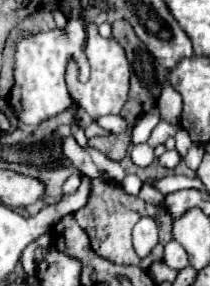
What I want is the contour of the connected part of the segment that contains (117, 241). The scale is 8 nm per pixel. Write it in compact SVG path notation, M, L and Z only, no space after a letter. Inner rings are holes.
M101 178L93 180L93 190L89 196L89 202L77 210L75 214L77 224L91 236L91 248L105 260L111 260L115 264L133 264L133 266L141 266L141 270L147 270L153 262L159 262L163 258L163 246L165 242L169 242L171 238L171 216L167 214L165 208L149 208L145 202L141 202L137 196L127 194L119 184L115 182L105 182ZM141 216L149 216L155 220L155 224L159 226L159 244L153 248L153 252L147 258L139 258L133 250L131 244L131 230L135 226L135 222Z

